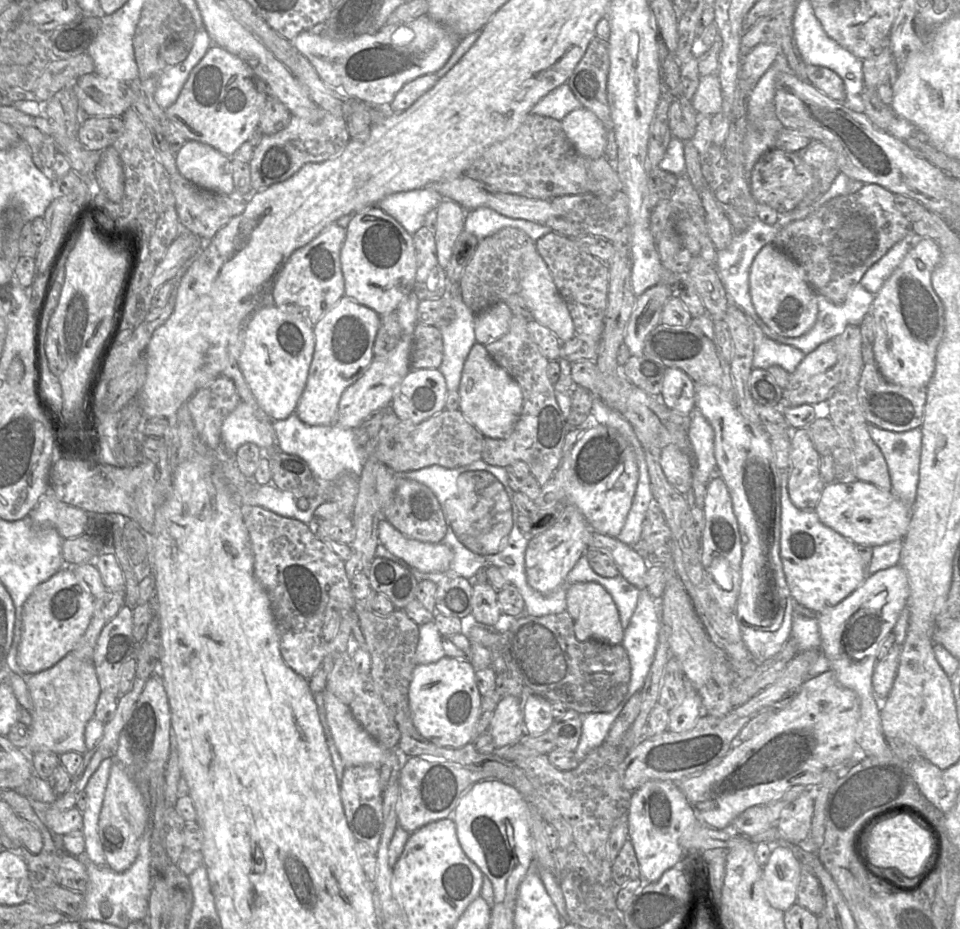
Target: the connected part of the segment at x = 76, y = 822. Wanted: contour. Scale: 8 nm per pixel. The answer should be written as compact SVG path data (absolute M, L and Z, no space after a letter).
M29 798L31 805L42 823L55 835L62 836L73 831L82 830L83 815L76 807L59 811L51 804L43 804Z

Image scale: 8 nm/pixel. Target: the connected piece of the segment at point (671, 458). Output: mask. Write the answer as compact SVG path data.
M668 445L661 451L660 464L668 482L681 494L688 493L693 477L691 455L676 445Z

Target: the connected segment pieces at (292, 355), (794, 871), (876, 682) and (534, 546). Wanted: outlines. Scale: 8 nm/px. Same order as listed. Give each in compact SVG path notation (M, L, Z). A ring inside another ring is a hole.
M262 308L245 331L239 367L259 407L273 421L294 414L305 388L313 358L313 326L303 317L294 317L277 308Z
M778 845L762 867L763 886L769 904L782 912L797 901L800 862L791 849Z
M895 642L889 653L879 659L875 665L872 683L874 693L878 698L886 699L893 688L902 649L902 645Z
M566 504L556 523L543 533L529 540L525 550L527 583L541 594L549 594L565 584L566 577L576 562L588 549L594 531L574 504Z

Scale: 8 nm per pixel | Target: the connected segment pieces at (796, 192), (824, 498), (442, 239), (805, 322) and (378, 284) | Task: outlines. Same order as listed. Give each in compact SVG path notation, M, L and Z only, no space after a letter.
M772 149L754 165L749 179L750 191L759 204L766 204L780 214L794 210L805 197L814 181L811 166L806 164L798 152Z
M858 479L853 483L832 482L826 484L814 511L824 525L855 545L871 547L903 540L911 521L911 508L892 491L882 490L871 483Z
M443 200L436 208L437 226L434 232L437 259L446 270L452 257L455 241L465 230L467 211L453 200Z
M774 244L765 245L750 269L750 294L761 319L779 336L796 338L808 332L818 314L817 296L804 269Z
M377 206L353 215L340 252L344 295L375 311L379 316L396 311L413 288L417 263L413 236Z

